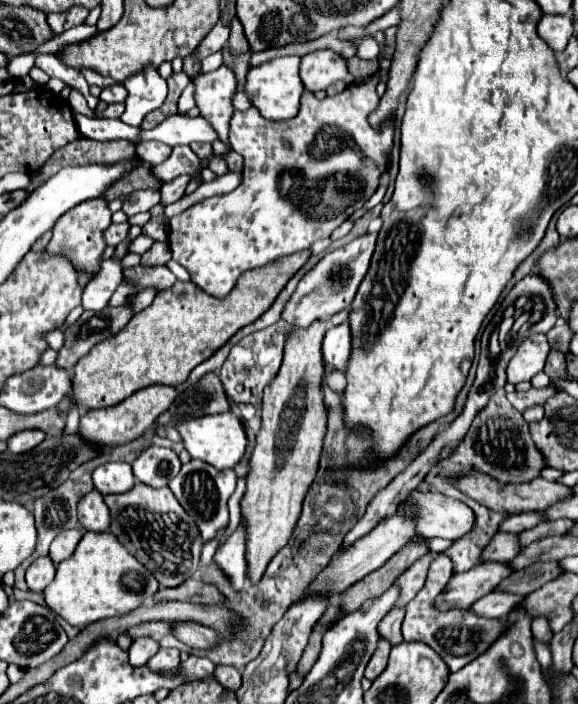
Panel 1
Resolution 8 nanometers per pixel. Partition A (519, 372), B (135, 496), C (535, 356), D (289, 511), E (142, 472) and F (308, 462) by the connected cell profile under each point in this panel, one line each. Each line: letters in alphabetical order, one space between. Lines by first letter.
A C
B
D F
E

